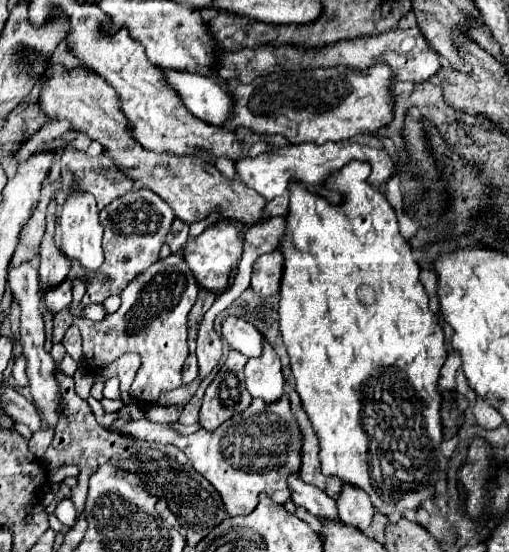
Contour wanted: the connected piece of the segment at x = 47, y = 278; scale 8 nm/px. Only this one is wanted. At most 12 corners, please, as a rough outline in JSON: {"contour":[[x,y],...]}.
{"contour":[[57,203],[47,209],[41,241],[39,291],[57,287],[69,275],[69,259],[53,243]]}

